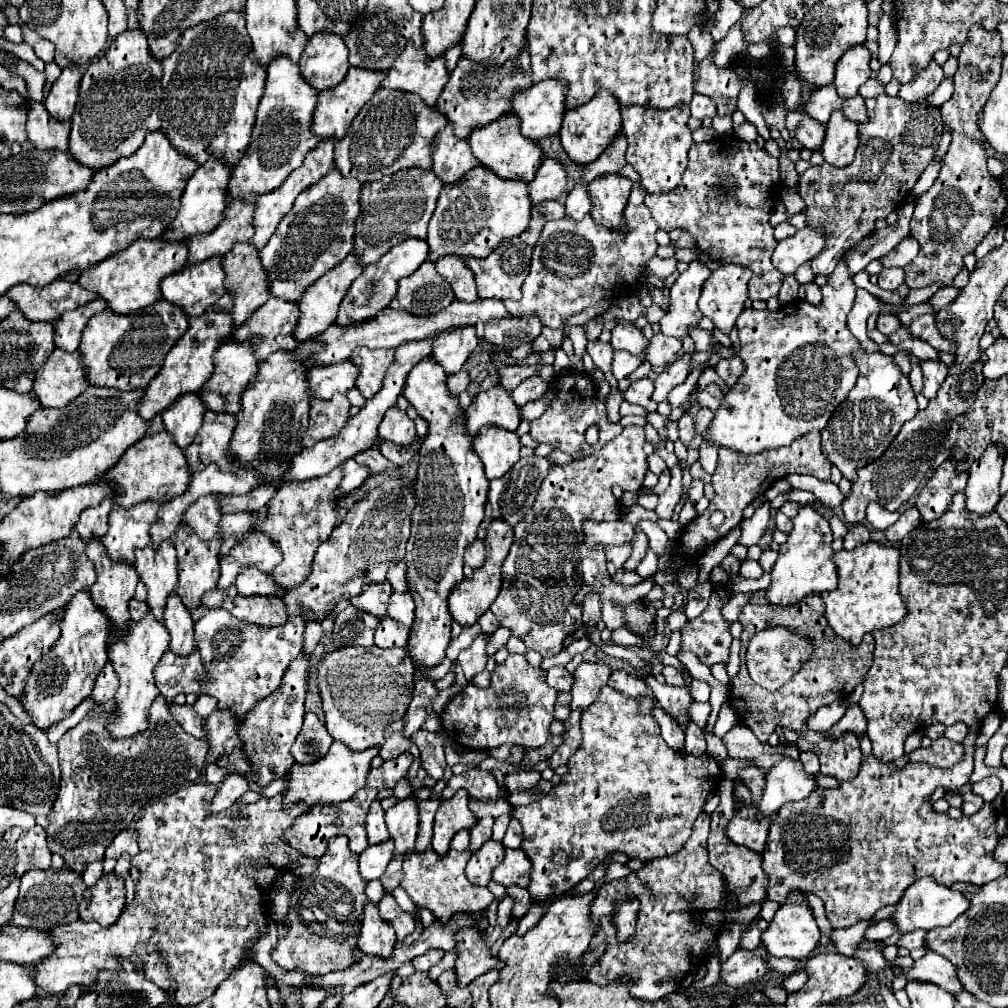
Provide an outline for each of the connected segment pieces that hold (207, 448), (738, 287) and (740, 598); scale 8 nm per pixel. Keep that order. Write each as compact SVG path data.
M208 411L204 415L204 423L192 441L190 447L184 449L188 465L198 471L208 463L218 461L222 469L230 469L230 439L236 429L236 415L230 413L214 413Z
M726 263L706 279L698 307L722 333L734 329L734 323L744 309L744 301L748 299L746 285L750 277L752 271L748 267Z
M736 593L732 597L732 601L726 605L726 609L722 609L722 615L726 617L726 621L734 623L738 619L740 611L744 609L744 605L750 603L750 599L752 599L752 593Z

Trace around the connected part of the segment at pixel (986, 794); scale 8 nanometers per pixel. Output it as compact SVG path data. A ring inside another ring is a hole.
M990 775L990 777L974 783L974 785L972 785L972 793L980 795L986 803L990 803L990 801L1000 793L1000 785L1002 785L1000 779L994 777L994 775Z

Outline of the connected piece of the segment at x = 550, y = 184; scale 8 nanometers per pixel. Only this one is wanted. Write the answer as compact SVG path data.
M544 159L532 183L528 183L528 193L534 205L550 199L560 199L568 183L568 175L560 161Z

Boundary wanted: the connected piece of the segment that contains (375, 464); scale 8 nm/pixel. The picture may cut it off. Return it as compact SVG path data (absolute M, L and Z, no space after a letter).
M372 449L368 453L358 453L356 461L368 465L370 473L380 473L384 469L394 469L394 465L390 461L386 461L386 457L382 457L382 453L378 453L378 449Z

